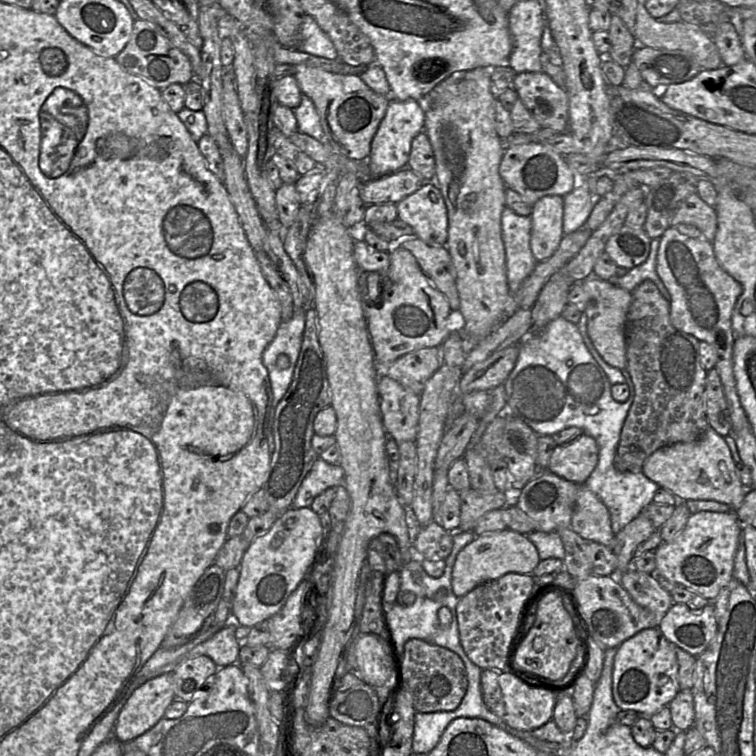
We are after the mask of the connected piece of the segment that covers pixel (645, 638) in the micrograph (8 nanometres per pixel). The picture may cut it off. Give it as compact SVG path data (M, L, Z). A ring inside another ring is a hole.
M658 627L647 628L621 643L614 657L612 670L613 700L620 710L633 710L650 717L675 698L680 691L678 662L674 647Z

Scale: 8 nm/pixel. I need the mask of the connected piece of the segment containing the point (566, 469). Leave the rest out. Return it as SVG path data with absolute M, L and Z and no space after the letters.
M583 433L575 441L554 448L547 470L582 485L597 465L598 452L596 440Z

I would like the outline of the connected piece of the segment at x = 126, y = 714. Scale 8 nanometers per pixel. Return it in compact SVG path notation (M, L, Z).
M171 673L148 680L134 690L122 708L113 730L114 738L121 743L127 743L141 736L164 717L166 710L175 699L174 677Z

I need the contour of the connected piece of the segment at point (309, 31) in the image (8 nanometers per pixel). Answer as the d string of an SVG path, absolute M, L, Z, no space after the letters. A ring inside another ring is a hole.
M304 15L300 26L298 50L326 59L337 59L337 51L327 36L310 15Z

